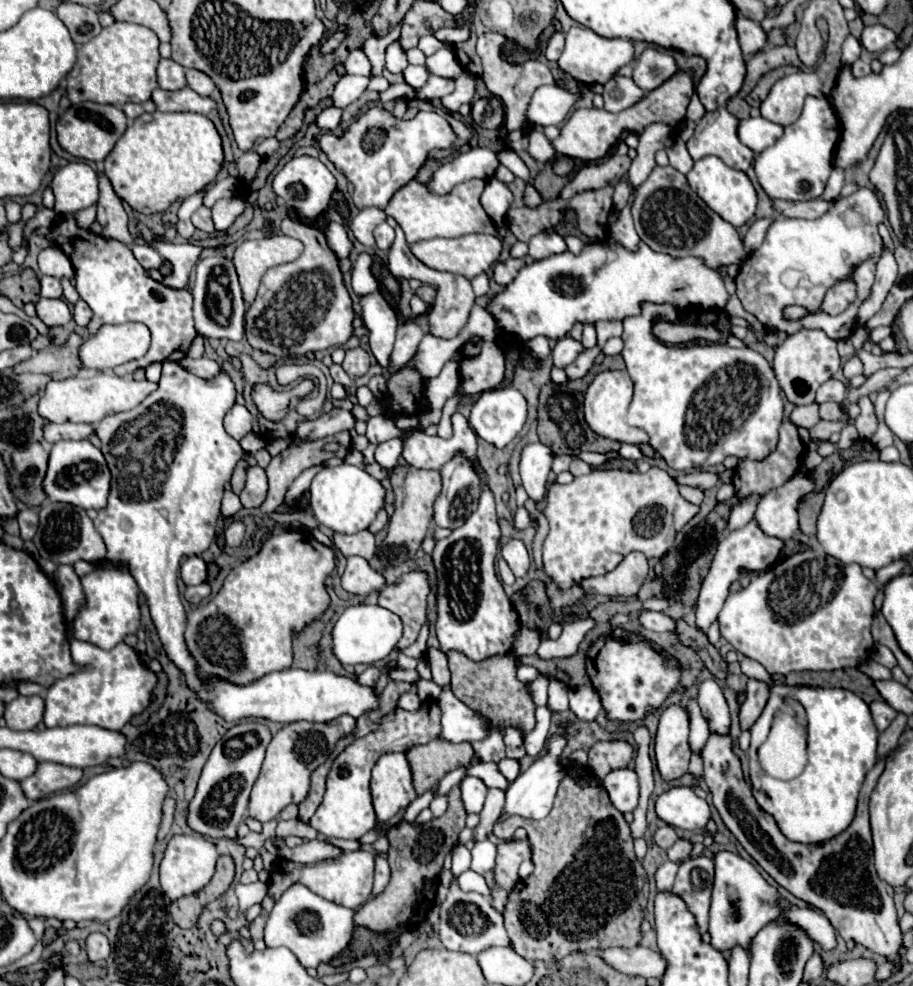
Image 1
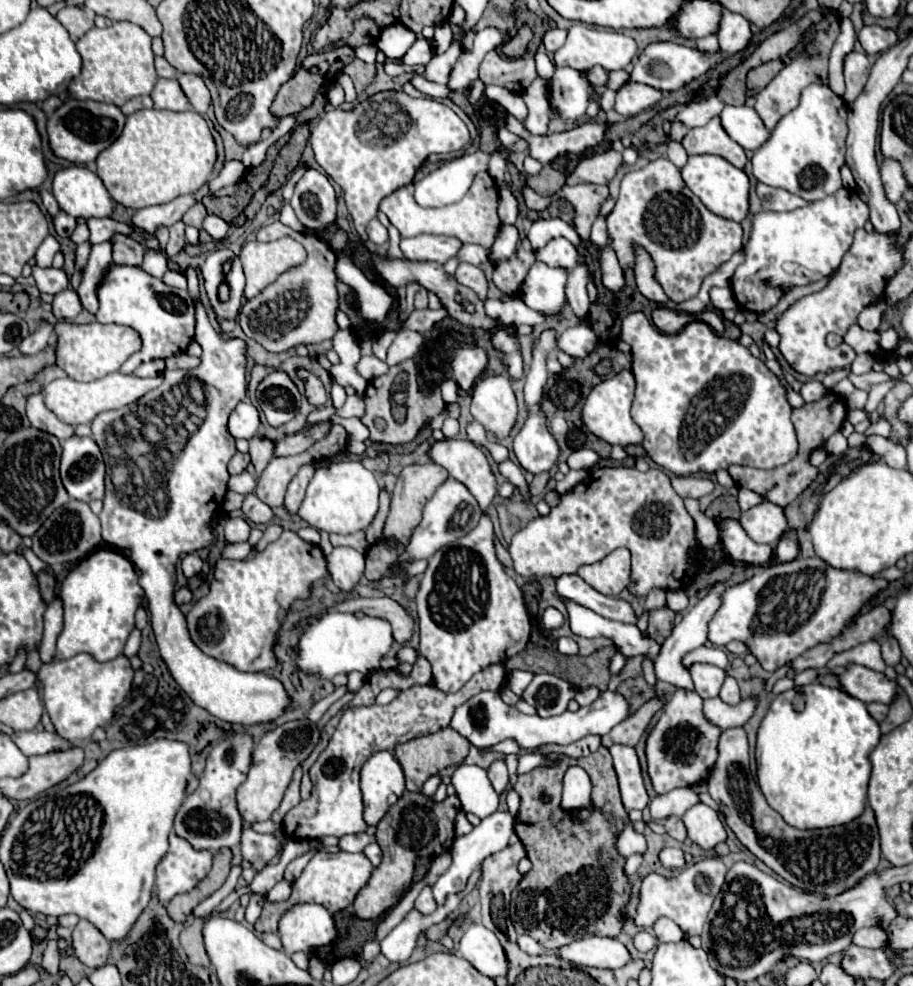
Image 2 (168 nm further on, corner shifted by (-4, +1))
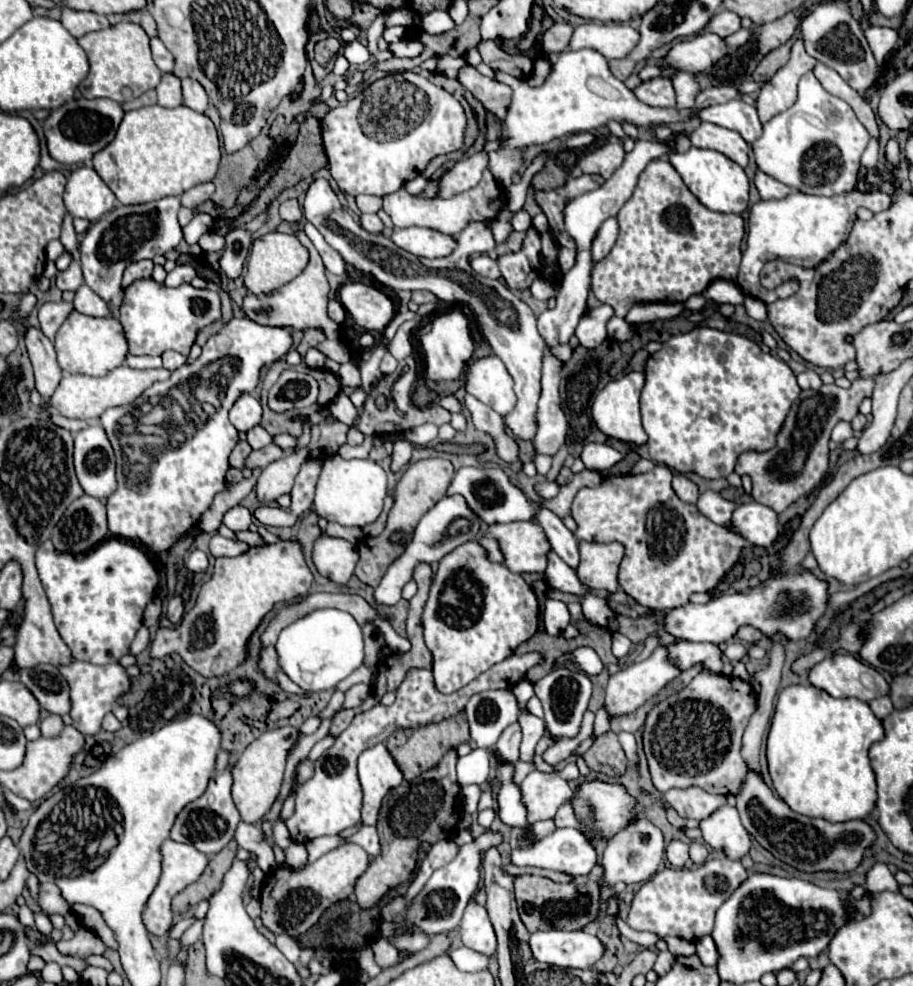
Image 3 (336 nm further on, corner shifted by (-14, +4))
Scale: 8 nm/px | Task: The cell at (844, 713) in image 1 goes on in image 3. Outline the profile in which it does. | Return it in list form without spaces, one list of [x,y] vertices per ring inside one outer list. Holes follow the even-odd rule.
[[[794,684],[784,688],[778,694],[766,743],[768,771],[776,792],[794,812],[810,818],[826,818],[830,822],[866,818],[876,804],[876,778],[870,768],[868,748],[882,736],[882,722],[872,714],[870,706],[858,698],[838,700],[810,684]]]

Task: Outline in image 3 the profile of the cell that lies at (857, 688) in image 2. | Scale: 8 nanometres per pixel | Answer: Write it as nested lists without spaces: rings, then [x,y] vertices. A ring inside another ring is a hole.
[[[832,654],[832,656],[826,656],[822,662],[818,662],[818,664],[812,666],[812,670],[808,674],[808,680],[810,680],[810,684],[814,688],[824,690],[824,692],[828,692],[834,698],[854,696],[858,700],[870,702],[870,700],[874,700],[874,698],[890,692],[890,686],[886,684],[886,680],[882,678],[882,674],[874,672],[874,668],[870,668],[868,664],[862,664],[862,660],[858,660],[852,654]]]

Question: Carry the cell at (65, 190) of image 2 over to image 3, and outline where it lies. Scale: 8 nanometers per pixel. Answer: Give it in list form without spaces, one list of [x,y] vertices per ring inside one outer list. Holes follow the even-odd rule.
[[[78,168],[70,174],[64,204],[70,216],[96,222],[114,206],[116,196],[92,168]]]

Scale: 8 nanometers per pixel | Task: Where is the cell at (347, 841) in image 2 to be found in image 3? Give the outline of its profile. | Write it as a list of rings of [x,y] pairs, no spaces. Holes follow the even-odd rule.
[[[322,836],[322,838],[316,838],[316,840],[310,840],[308,844],[306,844],[306,848],[308,848],[308,862],[314,862],[316,858],[320,858],[322,854],[326,854],[326,852],[330,852],[330,850],[334,850],[336,846],[342,846],[344,844],[344,840],[340,838],[340,836]]]

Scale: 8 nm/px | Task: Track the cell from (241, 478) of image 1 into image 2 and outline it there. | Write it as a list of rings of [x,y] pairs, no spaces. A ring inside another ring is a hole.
[[[236,453],[228,465],[228,471],[230,471],[230,475],[238,475],[238,473],[244,473],[248,465],[250,465],[250,455],[248,453]]]

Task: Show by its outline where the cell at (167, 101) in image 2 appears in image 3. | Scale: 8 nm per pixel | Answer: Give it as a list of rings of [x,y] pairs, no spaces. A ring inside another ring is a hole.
[[[164,74],[160,84],[156,86],[158,92],[158,104],[160,106],[180,106],[182,104],[182,90],[180,90],[180,80],[174,74]]]

